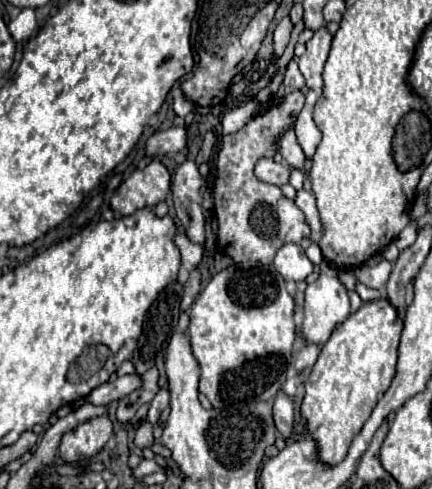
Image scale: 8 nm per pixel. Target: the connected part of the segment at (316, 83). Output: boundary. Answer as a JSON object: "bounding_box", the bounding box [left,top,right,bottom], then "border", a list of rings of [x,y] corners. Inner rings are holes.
{"bounding_box":[299,26,333,92],"border":[[[321,26],[313,38],[307,42],[307,52],[299,58],[299,70],[303,72],[307,80],[307,88],[321,92],[323,88],[323,66],[327,62],[327,54],[331,48],[333,34],[327,30],[327,26]]]}

